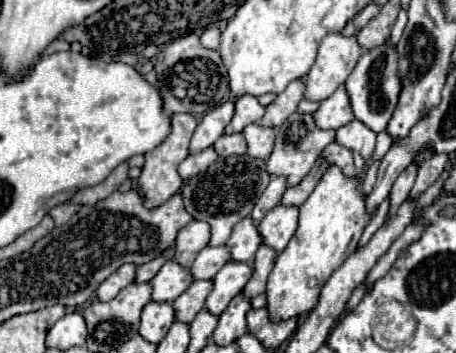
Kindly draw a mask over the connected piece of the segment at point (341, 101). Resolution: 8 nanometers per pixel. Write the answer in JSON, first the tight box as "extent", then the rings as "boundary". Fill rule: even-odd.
{"extent":[313,85,353,131],"boundary":[[[343,85],[331,97],[319,103],[319,109],[313,113],[313,119],[319,125],[319,129],[333,129],[333,131],[353,121],[351,103]]]}

